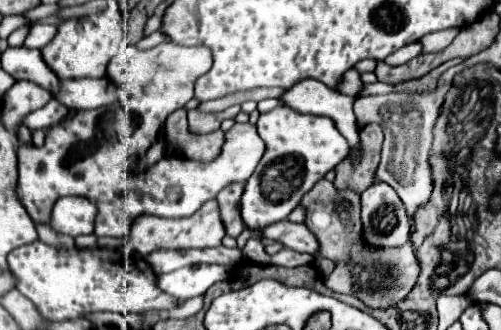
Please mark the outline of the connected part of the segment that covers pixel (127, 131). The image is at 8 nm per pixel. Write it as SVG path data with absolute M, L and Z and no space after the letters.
M124 41L120 47L120 53L108 63L108 77L126 91L124 101L130 99L130 89L126 87L132 87L132 101L126 101L126 103L118 101L116 105L122 105L122 107L108 105L92 111L80 111L76 117L50 127L46 133L46 143L40 149L34 145L28 147L18 143L18 197L20 197L20 203L26 207L28 215L32 217L32 221L48 223L50 207L56 203L58 197L80 195L80 197L94 199L94 203L98 203L98 219L94 223L96 237L128 237L132 221L142 213L154 213L158 217L172 217L172 219L190 217L202 207L202 203L206 203L208 199L214 199L216 193L228 183L232 181L246 183L266 149L264 141L258 137L256 127L250 123L234 123L233 127L225 132L222 155L218 155L214 163L194 163L184 157L166 157L164 161L148 167L146 173L130 177L136 157L154 143L156 135L162 133L168 115L184 107L194 97L194 81L200 75L204 75L210 65L212 65L212 55L208 47L180 47L174 43L162 43L150 51L138 51L128 41Z

